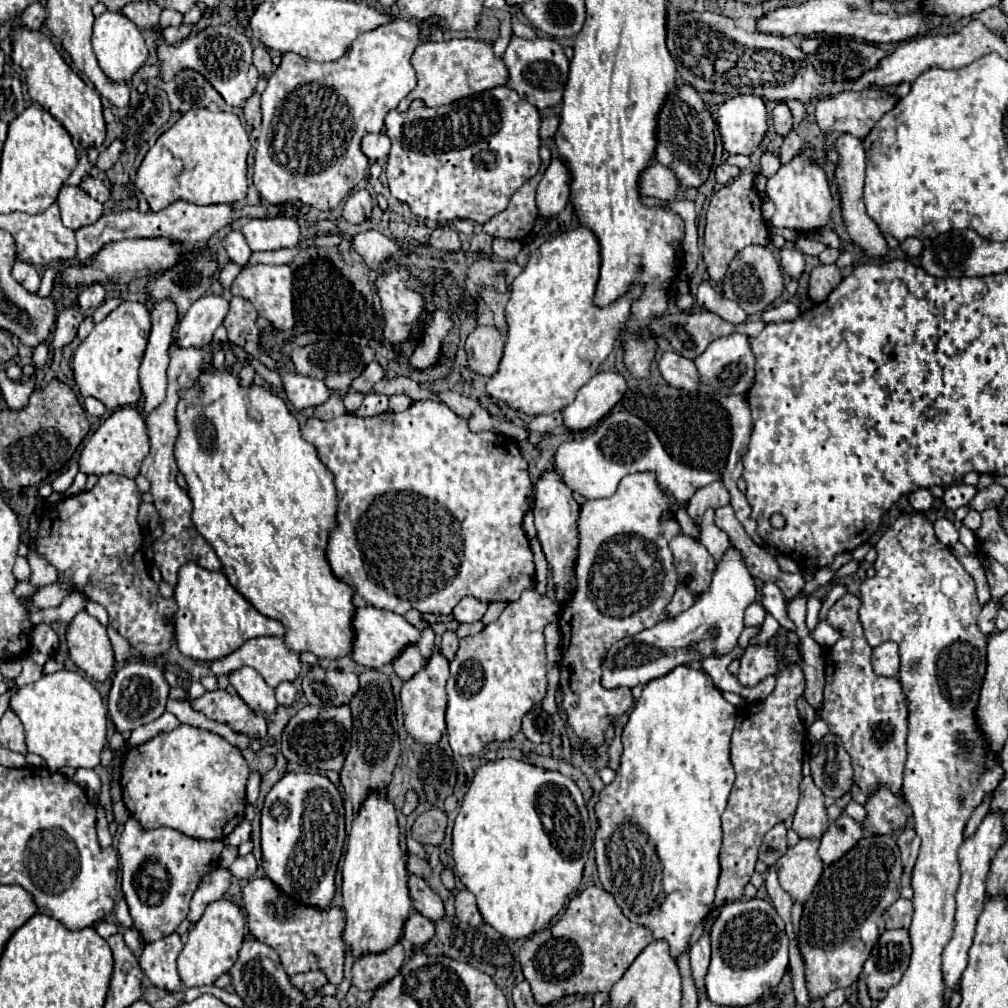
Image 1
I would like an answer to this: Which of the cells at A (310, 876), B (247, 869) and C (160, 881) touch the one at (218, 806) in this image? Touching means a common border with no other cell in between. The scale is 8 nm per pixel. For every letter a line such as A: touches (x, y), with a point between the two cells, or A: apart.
A: apart
B: apart
C: touches (173, 829)

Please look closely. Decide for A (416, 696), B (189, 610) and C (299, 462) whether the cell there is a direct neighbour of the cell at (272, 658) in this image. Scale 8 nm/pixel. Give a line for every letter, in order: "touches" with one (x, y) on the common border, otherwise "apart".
A: apart
B: touches (243, 643)
C: touches (289, 647)

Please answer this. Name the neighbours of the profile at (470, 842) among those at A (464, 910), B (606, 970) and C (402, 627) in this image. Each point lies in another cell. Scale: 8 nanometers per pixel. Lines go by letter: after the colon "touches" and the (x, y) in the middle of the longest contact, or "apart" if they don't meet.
A: touches (476, 902)
B: touches (536, 931)
C: apart

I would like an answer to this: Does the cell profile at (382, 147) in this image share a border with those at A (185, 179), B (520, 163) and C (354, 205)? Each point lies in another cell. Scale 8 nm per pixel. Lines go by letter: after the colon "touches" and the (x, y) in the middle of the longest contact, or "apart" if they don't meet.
A: apart
B: touches (389, 141)
C: apart

